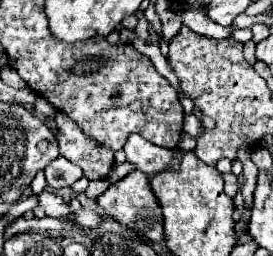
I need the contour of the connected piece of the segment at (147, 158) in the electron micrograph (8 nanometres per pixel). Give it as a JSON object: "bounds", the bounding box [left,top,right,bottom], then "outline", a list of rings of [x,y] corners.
{"bounds":[124,135,182,175],"outline":[[[130,135],[128,143],[124,145],[128,161],[144,171],[146,175],[158,175],[162,171],[178,171],[180,169],[180,157],[182,153],[178,149],[166,149],[156,147],[154,143],[146,141],[140,135]]]}

